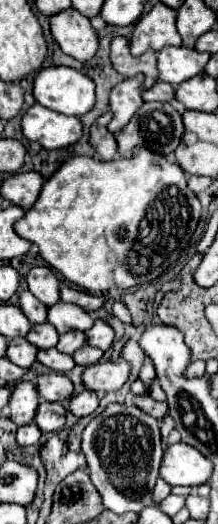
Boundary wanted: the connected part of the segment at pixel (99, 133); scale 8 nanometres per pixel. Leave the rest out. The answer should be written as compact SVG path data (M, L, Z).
M93 125L91 127L89 143L95 147L101 161L111 161L117 153L117 139L113 133L107 131L105 125Z

